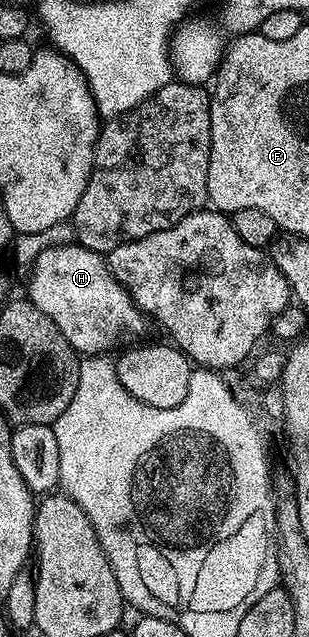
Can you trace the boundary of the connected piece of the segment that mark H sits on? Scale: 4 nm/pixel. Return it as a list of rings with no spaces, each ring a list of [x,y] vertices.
[[[71,244],[56,245],[37,255],[28,281],[27,296],[32,305],[66,335],[77,354],[112,355],[143,342],[144,332],[150,326],[149,318],[118,283],[107,260],[85,245]]]

